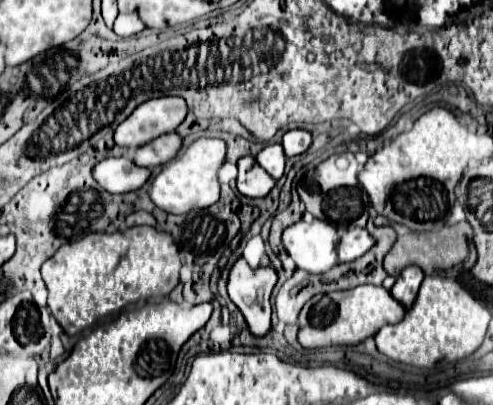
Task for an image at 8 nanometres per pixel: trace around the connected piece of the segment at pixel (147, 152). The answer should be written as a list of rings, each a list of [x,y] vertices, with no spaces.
[[[169,132],[165,136],[155,138],[153,142],[137,148],[133,160],[139,166],[147,166],[147,168],[155,168],[159,164],[169,162],[171,158],[177,156],[177,152],[181,150],[181,136],[177,132]]]

